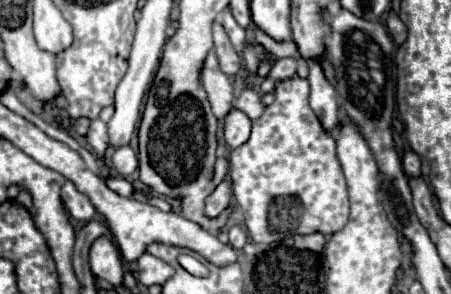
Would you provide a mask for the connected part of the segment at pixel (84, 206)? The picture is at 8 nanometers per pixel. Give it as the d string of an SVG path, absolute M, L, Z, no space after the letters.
M66 181L62 185L62 201L64 201L64 207L70 213L70 217L76 219L76 221L90 221L96 213L90 199L86 195L82 195L74 187L74 183L70 183L70 181Z

